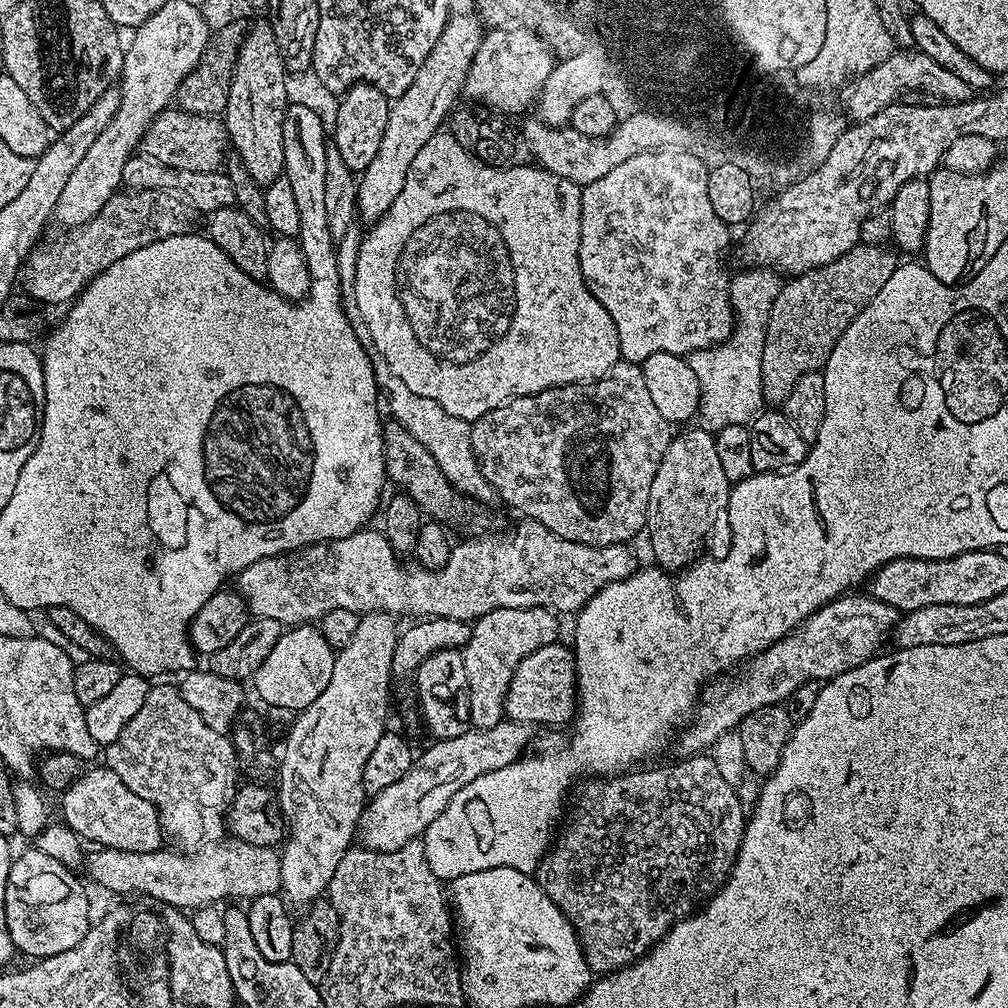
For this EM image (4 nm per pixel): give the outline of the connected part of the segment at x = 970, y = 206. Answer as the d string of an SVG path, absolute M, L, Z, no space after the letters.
M941 167L931 173L930 214L924 235L922 263L938 278L938 282L953 286L972 279L986 266L984 240L980 240L980 184L976 180L964 180L964 172L951 172Z

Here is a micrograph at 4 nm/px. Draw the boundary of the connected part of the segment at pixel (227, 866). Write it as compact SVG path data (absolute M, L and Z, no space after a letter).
M227 838L228 840L220 840L217 844L208 844L201 850L197 856L183 856L180 852L167 852L167 850L161 850L158 852L127 852L126 850L114 850L113 848L97 847L96 852L89 851L86 856L86 873L100 888L105 888L108 892L132 892L134 890L138 892L145 892L148 896L153 896L156 900L161 900L161 905L178 908L181 910L195 910L197 908L207 908L215 905L216 900L224 900L227 896L245 896L245 901L251 902L258 896L270 896L281 891L280 887L280 858L281 853L277 851L275 847L267 848L266 846L251 845L250 842L238 840L235 838Z

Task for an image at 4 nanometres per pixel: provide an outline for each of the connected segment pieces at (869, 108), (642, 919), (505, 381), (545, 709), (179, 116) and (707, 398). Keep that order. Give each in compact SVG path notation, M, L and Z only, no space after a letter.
M919 50L893 51L892 56L886 58L886 62L855 77L847 88L848 112L852 115L853 121L874 118L874 114L878 114L886 106L897 103L898 97L908 89L925 91L935 96L937 101L949 104L966 102L971 100L974 95L974 89L966 86L966 82L962 82L962 78L957 78L951 70L946 70L946 66L938 66L938 62L934 62L934 58L930 58L925 52Z
M697 754L677 759L677 761L677 764L672 764L669 768L645 767L643 770L629 770L623 774L607 778L589 779L587 781L589 784L576 796L576 805L572 808L572 817L569 818L564 833L562 833L562 828L535 870L534 879L536 883L550 898L550 902L554 902L554 906L558 906L558 910L562 910L562 914L570 921L572 928L576 931L580 945L585 950L584 957L588 967L592 969L593 973L617 972L619 968L624 968L628 964L635 964L641 956L647 956L677 920L684 920L691 916L701 905L711 900L713 894L728 881L732 874L736 855L742 846L746 823L746 813L739 805L736 789L733 784L726 782L726 778L722 778L718 766L714 766L711 755Z
M441 130L426 142L426 146L422 146L422 150L418 150L410 165L410 174L406 174L406 186L402 186L402 194L394 198L394 206L390 206L387 214L363 233L358 250L358 274L354 274L354 294L358 297L366 333L380 351L379 359L386 361L393 374L402 378L414 394L434 398L446 414L471 422L519 396L533 396L547 388L561 388L563 384L601 380L622 359L614 318L606 314L606 306L590 294L582 278L578 258L580 197L576 194L564 196L564 188L566 182L558 178L558 174L550 174L539 166L493 168L491 164L482 164L447 131Z
M563 642L547 644L534 654L526 654L510 678L508 693L504 699L504 715L529 726L536 724L564 724L576 715L578 693L576 691L576 657L573 649Z
M169 106L152 119L142 141L142 152L159 164L180 172L214 172L225 163L230 152L228 128L220 116L190 114L178 106Z
M746 268L743 270L744 272L740 272L736 276L734 274L729 279L731 306L735 322L730 338L716 345L715 348L704 348L701 351L689 353L686 358L700 382L699 425L713 434L728 425L749 425L765 407L762 392L762 353L770 310L773 309L774 299L780 293L783 279L775 271L769 269Z

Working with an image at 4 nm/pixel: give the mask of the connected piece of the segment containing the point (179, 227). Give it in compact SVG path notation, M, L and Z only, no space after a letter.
M126 188L117 191L90 222L64 234L68 236L43 241L31 250L22 268L23 289L32 300L44 306L69 303L83 292L89 280L119 258L124 258L142 246L187 235L193 229L194 218L195 209L177 193L157 188Z

